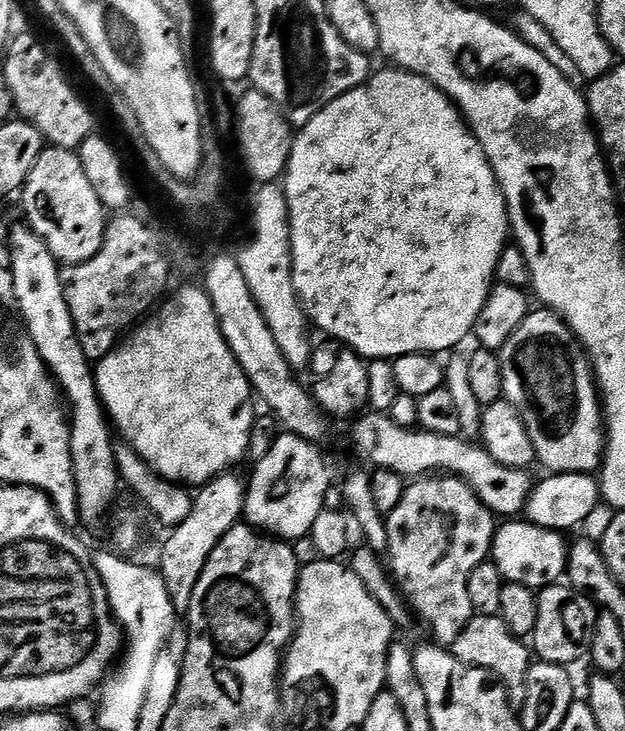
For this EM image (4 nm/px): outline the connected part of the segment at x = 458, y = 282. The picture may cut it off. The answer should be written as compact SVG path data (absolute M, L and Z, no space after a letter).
M388 66L385 69L385 72L379 72L379 70L373 71L365 84L358 86L354 90L350 90L346 94L342 94L338 98L334 98L334 102L330 102L330 106L326 106L321 112L314 114L314 118L310 118L310 122L303 125L295 133L292 141L292 153L288 159L288 171L282 177L285 198L288 199L289 226L292 231L293 284L300 305L308 320L316 328L318 326L325 332L325 337L331 338L333 341L339 341L345 347L351 348L359 357L367 358L369 361L393 361L397 356L405 356L406 354L414 354L415 352L427 352L429 354L441 354L440 352L444 352L443 354L448 354L453 350L459 349L461 347L459 344L467 336L469 339L473 335L476 323L478 322L478 314L482 314L482 306L486 306L486 298L492 293L496 271L498 270L498 262L502 258L502 250L509 247L510 244L508 207L504 205L504 195L500 189L500 183L490 166L490 162L486 158L486 154L482 150L482 146L478 142L478 138L471 128L468 127L468 121L460 113L460 109L453 104L452 99L445 92L438 90L438 86L434 86L426 78L422 78L413 72L405 72L403 68L395 66Z

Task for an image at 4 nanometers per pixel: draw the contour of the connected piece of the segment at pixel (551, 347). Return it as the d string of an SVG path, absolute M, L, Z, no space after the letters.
M529 311L526 322L522 322L522 326L510 334L510 342L500 348L498 355L502 366L503 399L509 400L514 410L518 410L530 434L530 442L534 442L536 459L548 467L549 473L595 473L604 462L606 425L596 377L592 374L592 363L588 361L588 353L568 329L563 318L555 312L539 311Z

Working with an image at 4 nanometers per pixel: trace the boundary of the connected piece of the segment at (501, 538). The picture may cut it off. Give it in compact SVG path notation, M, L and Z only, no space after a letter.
M512 518L497 527L490 560L498 566L505 582L543 590L559 585L565 579L570 544L564 539L552 528L543 528L524 518Z

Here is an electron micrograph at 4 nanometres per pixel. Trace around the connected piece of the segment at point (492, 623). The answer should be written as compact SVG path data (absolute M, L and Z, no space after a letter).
M473 615L466 630L462 630L462 634L458 634L456 641L451 644L450 650L462 662L495 674L497 680L508 689L508 703L517 710L524 707L528 669L534 663L534 656L529 645L521 637L515 636L499 616Z

